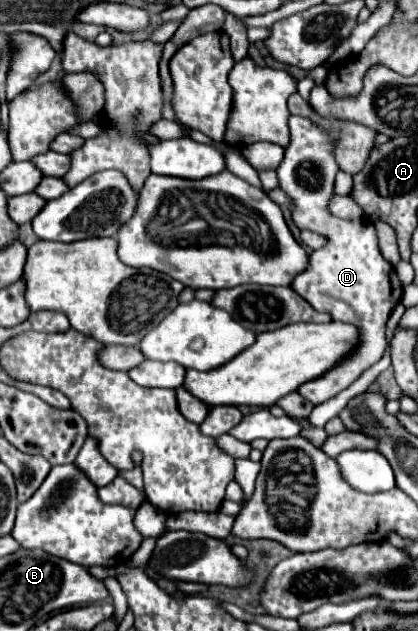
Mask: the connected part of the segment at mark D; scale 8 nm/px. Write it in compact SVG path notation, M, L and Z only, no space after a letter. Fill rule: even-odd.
M290 116L290 132L292 140L286 148L286 158L276 170L280 188L294 204L294 224L300 230L312 230L326 236L326 246L310 254L308 268L294 278L292 288L306 302L310 302L314 310L326 312L334 320L350 322L360 328L360 346L342 364L326 372L322 378L300 386L302 398L318 406L346 390L366 368L384 356L388 346L386 322L402 298L402 284L394 266L390 266L390 262L386 262L378 250L374 224L368 220L342 220L328 210L328 204L334 196L334 178L340 170L334 158L334 138L328 134L328 130L302 116Z

